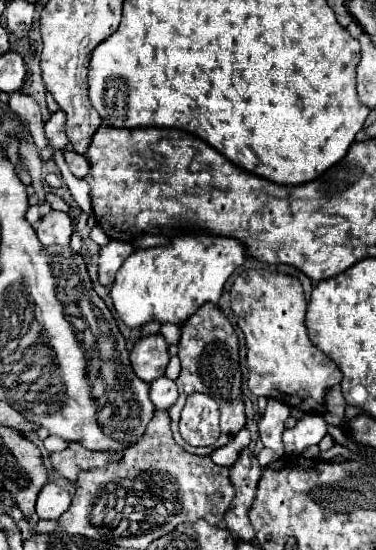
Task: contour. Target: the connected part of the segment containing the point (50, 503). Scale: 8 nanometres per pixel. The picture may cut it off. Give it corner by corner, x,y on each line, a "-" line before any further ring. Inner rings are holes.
47,483
37,497
39,519
57,519
71,505
71,495
55,483

